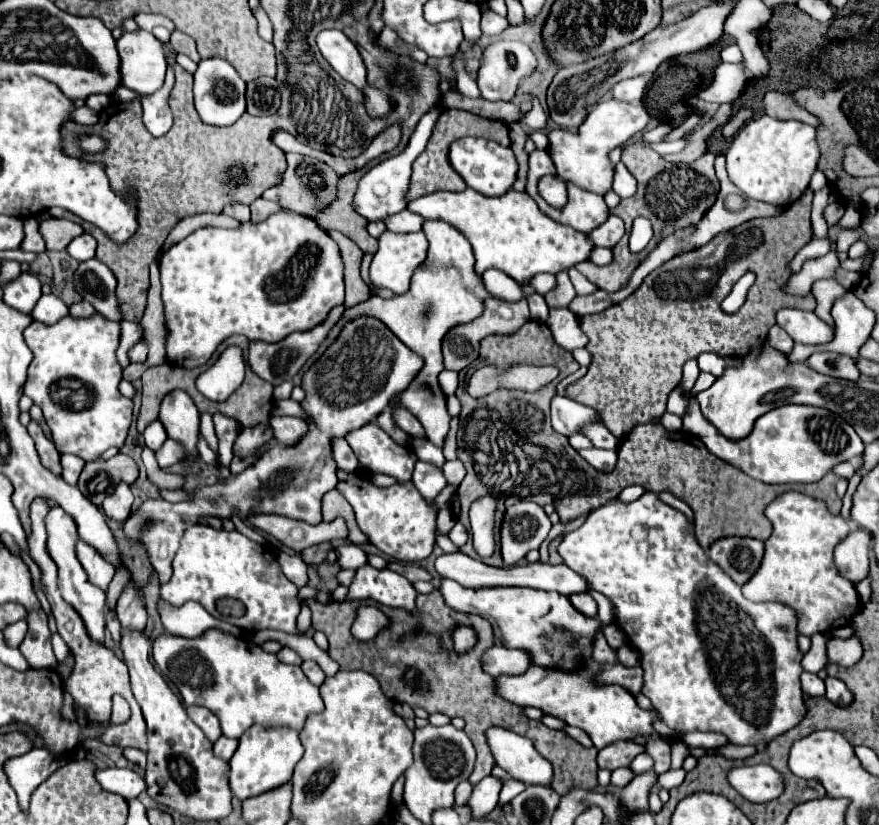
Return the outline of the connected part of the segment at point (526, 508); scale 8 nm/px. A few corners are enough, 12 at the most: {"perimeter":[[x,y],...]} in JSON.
{"perimeter":[[521,501],[501,527],[505,565],[517,565],[547,539],[541,505]]}

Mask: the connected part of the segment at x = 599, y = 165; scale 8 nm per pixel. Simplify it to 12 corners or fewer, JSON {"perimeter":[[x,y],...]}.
{"perimeter":[[597,103],[577,133],[549,131],[557,177],[605,195],[609,151],[641,133],[643,103]]}

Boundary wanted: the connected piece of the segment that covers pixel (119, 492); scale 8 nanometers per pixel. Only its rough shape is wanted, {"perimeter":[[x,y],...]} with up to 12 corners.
{"perimeter":[[119,483],[113,495],[103,501],[105,513],[125,521],[131,513],[133,493]]}

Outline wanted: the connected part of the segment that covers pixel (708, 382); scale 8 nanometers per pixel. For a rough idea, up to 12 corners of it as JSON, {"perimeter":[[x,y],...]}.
{"perimeter":[[700,373],[690,391],[693,396],[708,389],[716,380],[710,373]]}

